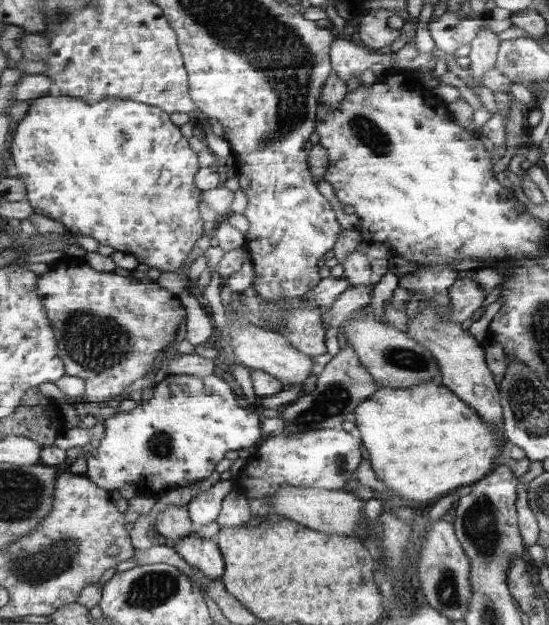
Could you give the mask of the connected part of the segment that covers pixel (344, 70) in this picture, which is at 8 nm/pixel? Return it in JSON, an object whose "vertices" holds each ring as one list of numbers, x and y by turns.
{"vertices":[[339,35,332,43,331,62,334,70,338,70,340,78,348,81,350,77,361,79,368,76,370,67,375,63,387,65,391,69,393,59,390,54,363,49,354,45,352,40]]}

